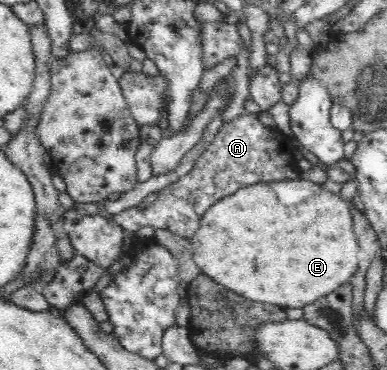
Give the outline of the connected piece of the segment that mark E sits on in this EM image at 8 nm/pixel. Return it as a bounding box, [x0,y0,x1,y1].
[190,178,359,308]

